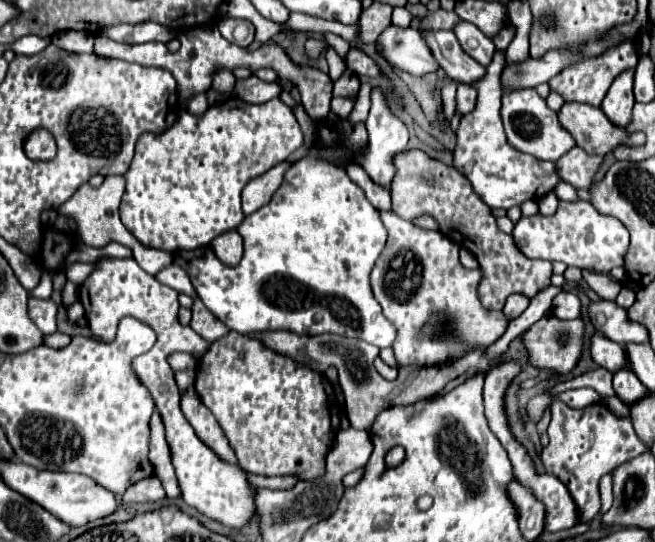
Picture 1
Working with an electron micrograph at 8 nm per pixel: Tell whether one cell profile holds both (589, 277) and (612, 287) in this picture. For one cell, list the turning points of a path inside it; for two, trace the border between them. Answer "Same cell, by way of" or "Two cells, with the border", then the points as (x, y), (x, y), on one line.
Same cell, by way of (601, 284)

